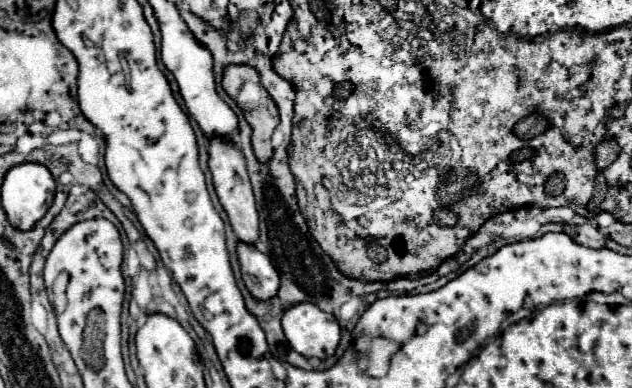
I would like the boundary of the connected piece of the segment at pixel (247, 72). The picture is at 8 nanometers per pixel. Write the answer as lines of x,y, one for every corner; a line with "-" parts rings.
227,64
223,68
223,90
233,98
237,100
239,98
239,92
243,88
245,82
253,82
257,84
259,82
259,74
253,66
245,66
245,64

